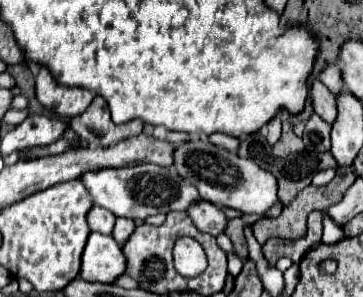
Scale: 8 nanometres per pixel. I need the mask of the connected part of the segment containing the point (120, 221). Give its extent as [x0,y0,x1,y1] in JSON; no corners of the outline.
[112,218,136,246]

